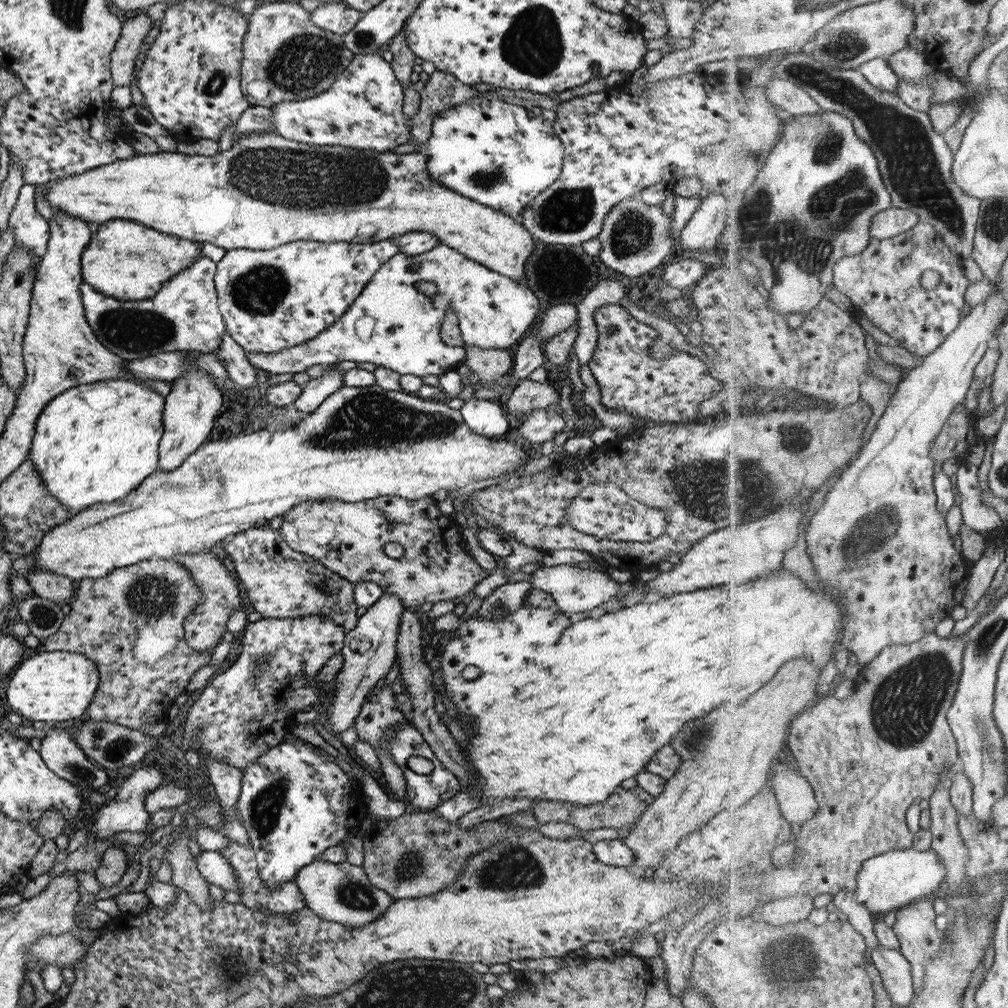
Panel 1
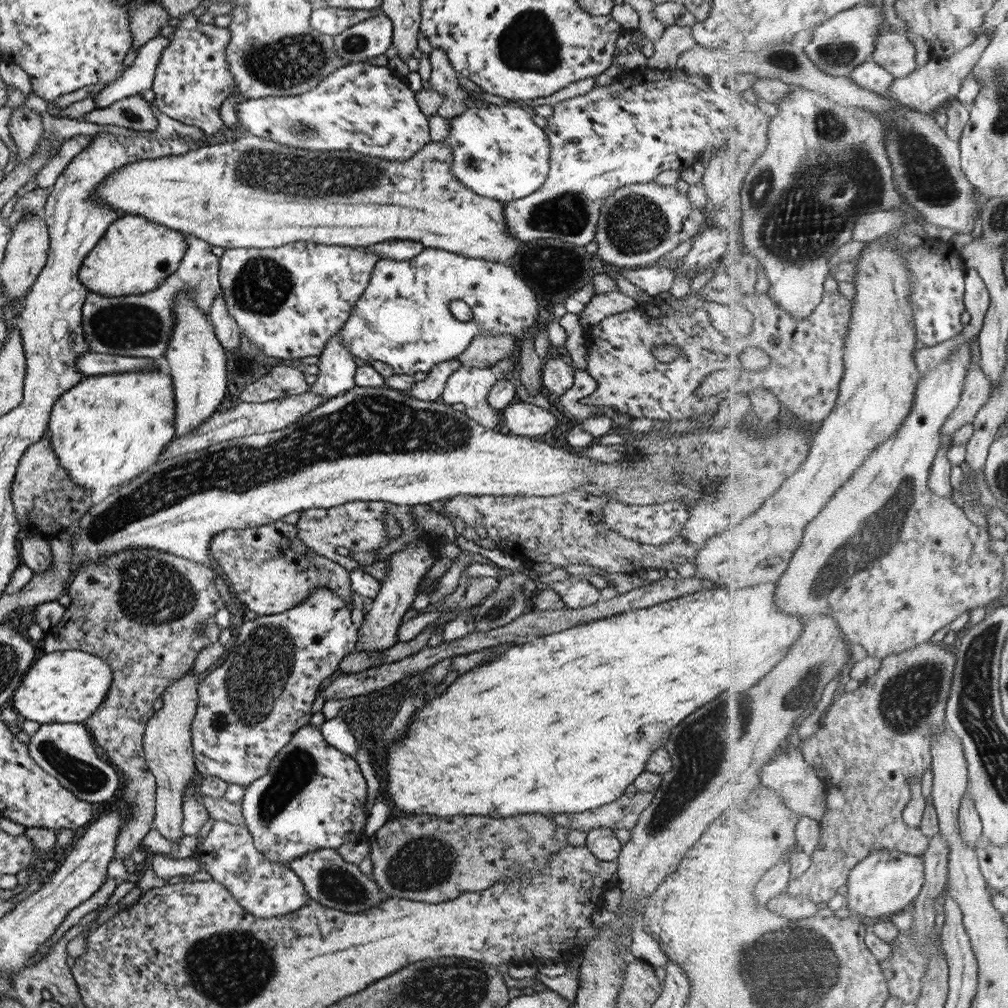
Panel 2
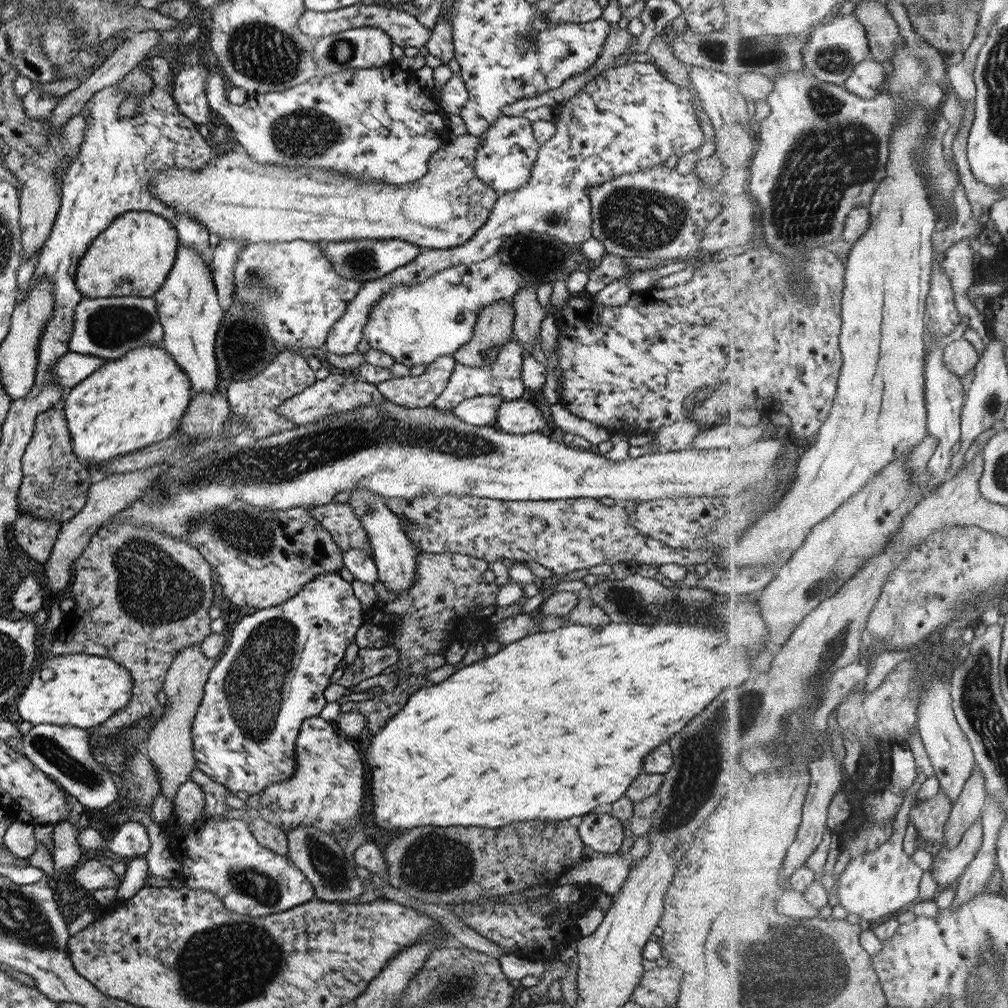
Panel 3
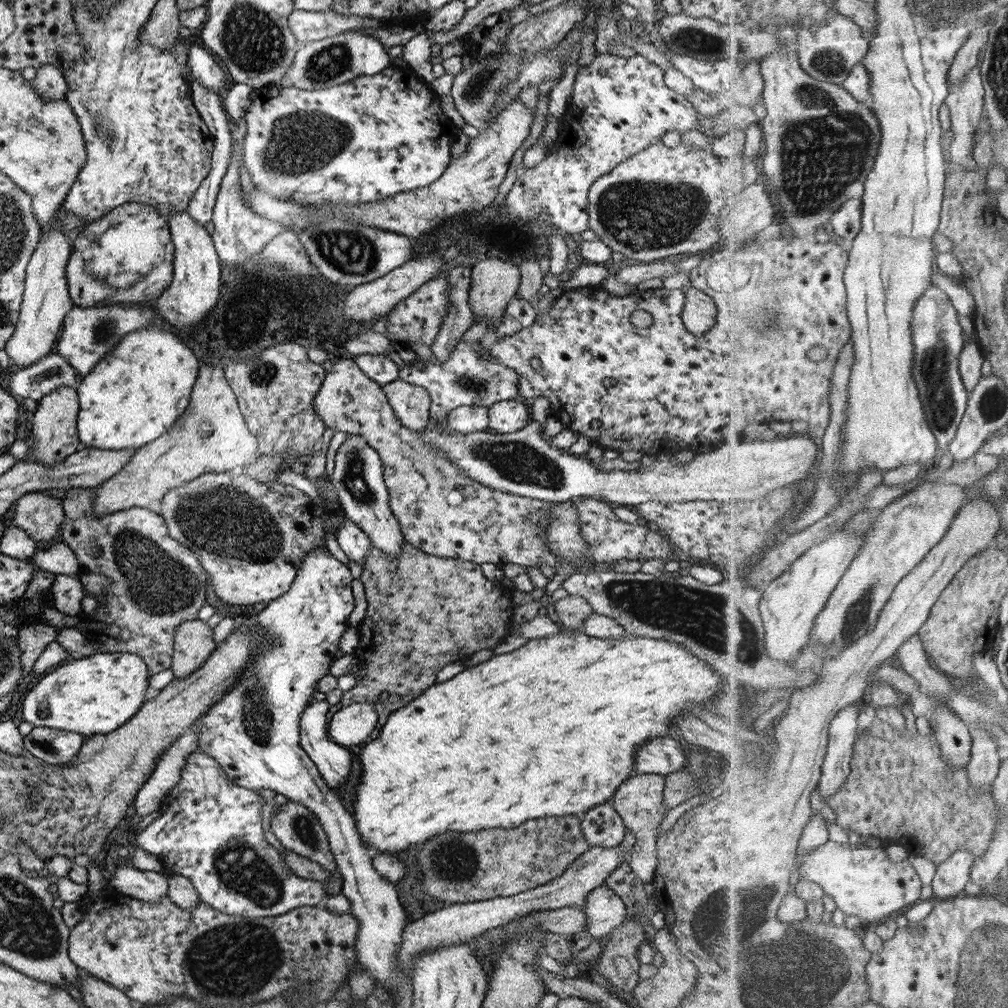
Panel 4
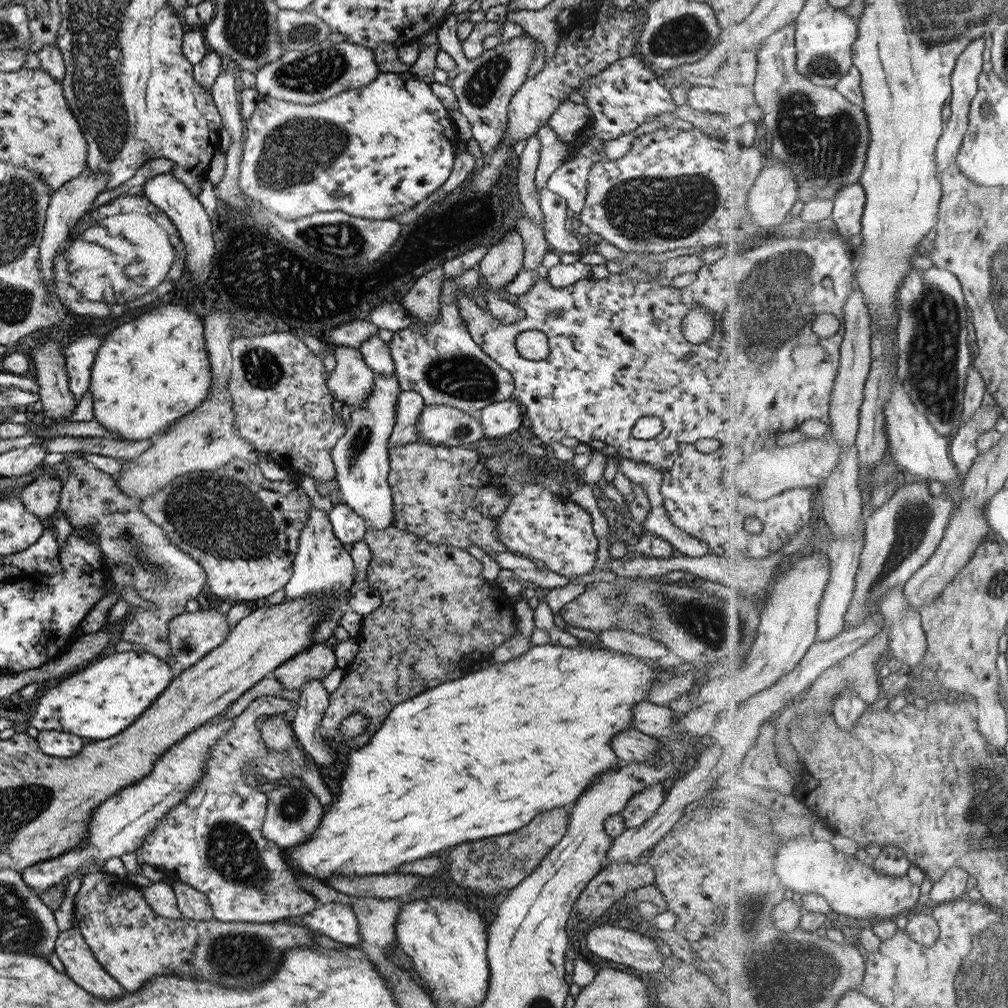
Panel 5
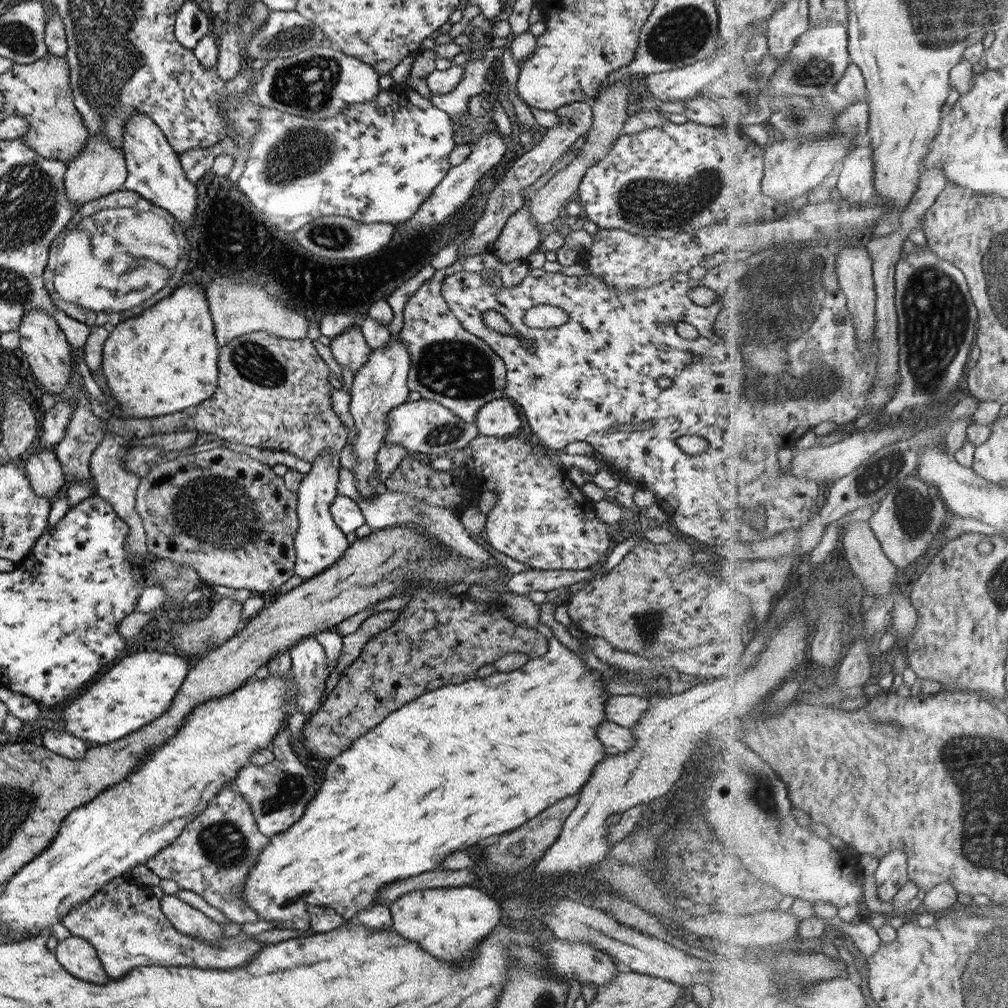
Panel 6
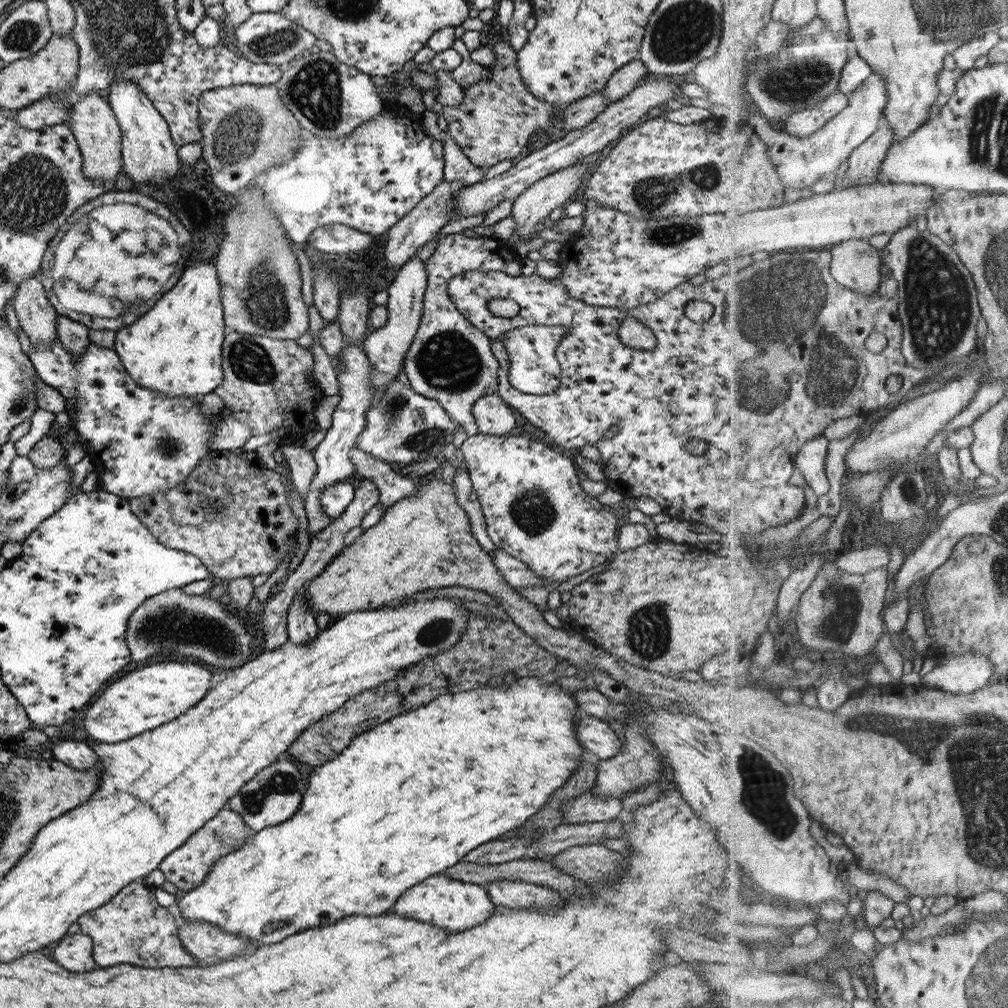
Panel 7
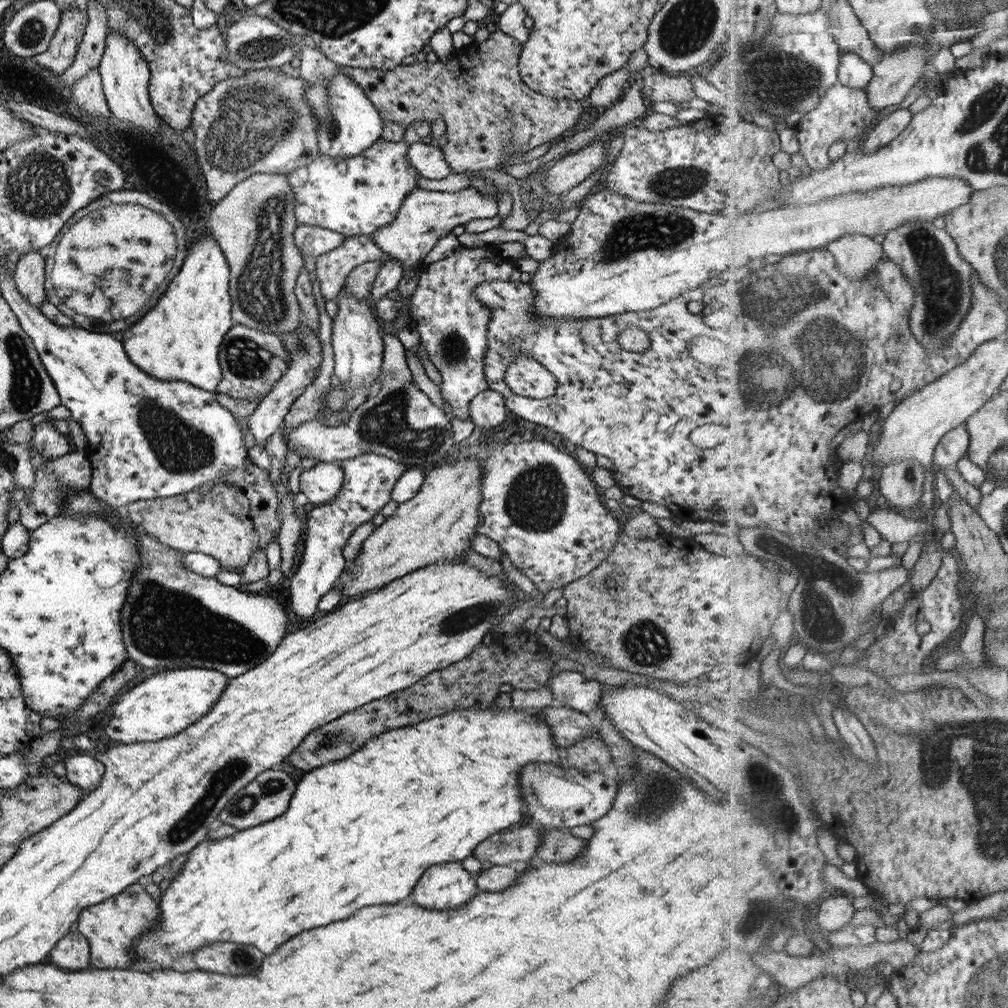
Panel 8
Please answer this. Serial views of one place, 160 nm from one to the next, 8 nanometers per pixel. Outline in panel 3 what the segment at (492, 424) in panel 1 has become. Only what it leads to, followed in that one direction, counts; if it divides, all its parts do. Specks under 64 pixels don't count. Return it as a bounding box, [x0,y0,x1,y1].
[431,335,526,411]

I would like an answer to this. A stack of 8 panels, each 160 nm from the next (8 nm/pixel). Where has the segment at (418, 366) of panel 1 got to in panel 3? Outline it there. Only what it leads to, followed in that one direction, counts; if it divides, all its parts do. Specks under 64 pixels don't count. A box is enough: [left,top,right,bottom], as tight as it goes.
[362,256,525,366]

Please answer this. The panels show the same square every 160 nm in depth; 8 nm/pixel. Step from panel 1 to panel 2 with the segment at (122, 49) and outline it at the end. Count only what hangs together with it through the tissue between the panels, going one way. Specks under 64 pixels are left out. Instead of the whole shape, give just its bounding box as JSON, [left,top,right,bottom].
[129,3,169,50]

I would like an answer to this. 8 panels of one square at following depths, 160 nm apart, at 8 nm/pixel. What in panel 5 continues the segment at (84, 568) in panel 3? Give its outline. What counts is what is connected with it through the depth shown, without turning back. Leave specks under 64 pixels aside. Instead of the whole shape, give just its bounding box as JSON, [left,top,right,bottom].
[58,453,206,662]

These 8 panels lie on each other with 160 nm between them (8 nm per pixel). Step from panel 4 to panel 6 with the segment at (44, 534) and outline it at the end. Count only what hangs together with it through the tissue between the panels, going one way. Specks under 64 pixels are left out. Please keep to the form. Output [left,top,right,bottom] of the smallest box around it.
[21,450,65,498]

